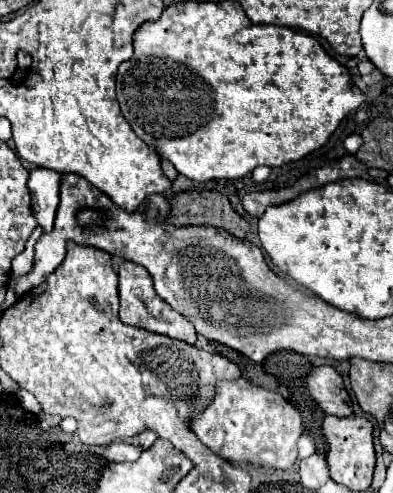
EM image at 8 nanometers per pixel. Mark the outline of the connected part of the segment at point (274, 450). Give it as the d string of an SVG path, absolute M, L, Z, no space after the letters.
M218 382L212 404L192 420L192 430L224 460L236 464L258 464L262 468L292 468L296 462L296 442L302 436L298 410L280 394L246 382Z

